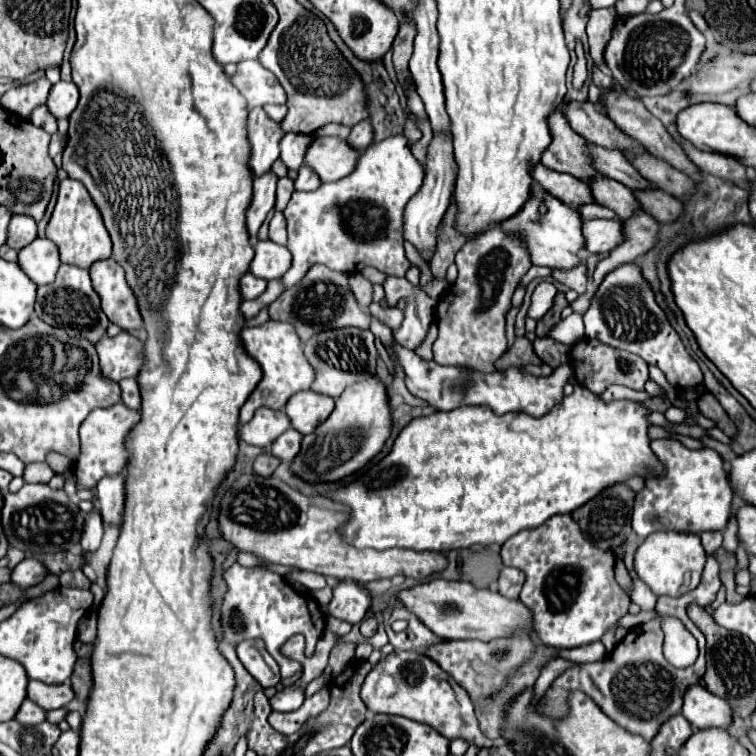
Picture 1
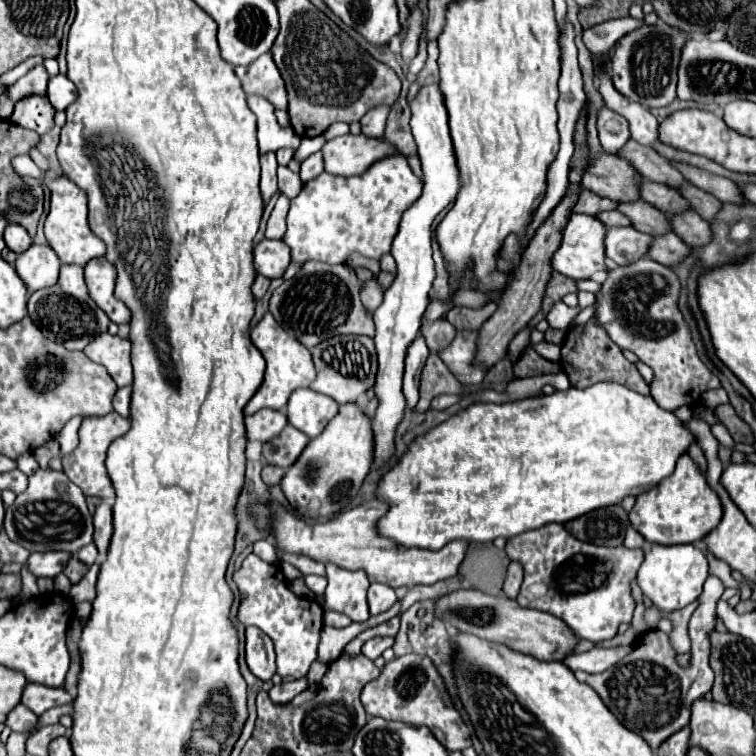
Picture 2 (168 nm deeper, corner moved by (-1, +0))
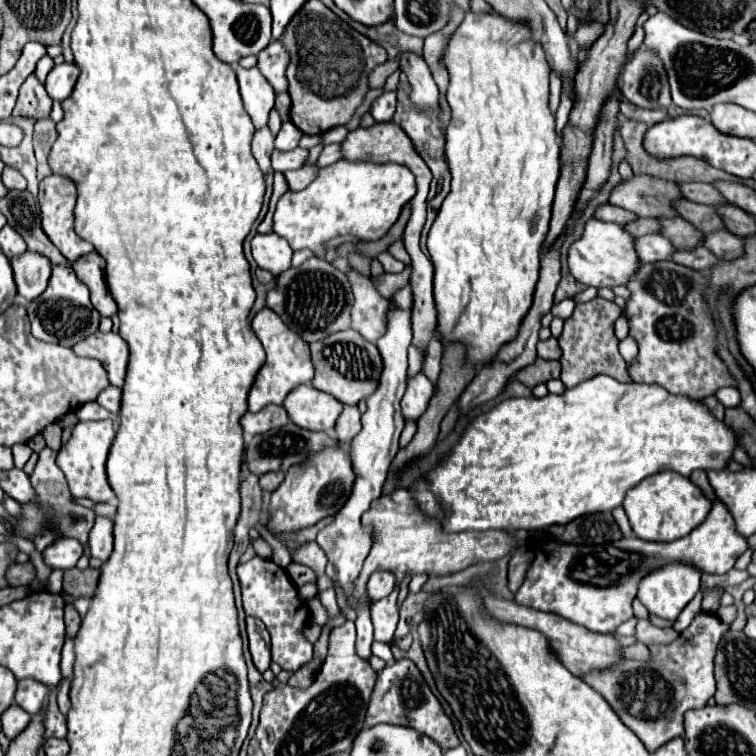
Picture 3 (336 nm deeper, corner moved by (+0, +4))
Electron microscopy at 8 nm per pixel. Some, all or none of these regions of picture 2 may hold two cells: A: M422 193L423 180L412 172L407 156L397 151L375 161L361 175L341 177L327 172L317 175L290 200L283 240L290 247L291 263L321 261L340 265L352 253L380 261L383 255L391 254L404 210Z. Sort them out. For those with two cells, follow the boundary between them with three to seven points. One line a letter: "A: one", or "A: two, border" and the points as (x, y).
A: one

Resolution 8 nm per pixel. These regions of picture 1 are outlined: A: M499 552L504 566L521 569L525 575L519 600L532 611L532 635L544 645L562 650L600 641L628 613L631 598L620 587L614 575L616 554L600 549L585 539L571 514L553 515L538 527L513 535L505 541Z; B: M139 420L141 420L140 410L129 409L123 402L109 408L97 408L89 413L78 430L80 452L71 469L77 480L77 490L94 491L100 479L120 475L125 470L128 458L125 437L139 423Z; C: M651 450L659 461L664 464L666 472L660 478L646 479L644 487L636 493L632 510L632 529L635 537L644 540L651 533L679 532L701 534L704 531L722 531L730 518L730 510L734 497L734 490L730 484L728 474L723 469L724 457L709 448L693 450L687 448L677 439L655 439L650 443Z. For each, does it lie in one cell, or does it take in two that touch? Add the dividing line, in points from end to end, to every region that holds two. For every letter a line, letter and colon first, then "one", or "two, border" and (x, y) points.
A: one
B: one
C: one

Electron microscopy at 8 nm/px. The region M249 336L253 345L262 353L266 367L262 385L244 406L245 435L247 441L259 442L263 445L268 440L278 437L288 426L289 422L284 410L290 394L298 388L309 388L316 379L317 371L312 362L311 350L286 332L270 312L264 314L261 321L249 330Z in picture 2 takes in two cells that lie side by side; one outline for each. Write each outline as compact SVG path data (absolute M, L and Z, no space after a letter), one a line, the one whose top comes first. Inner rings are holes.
M270 312L264 314L261 321L249 330L249 336L253 345L262 353L266 367L262 385L244 406L244 416L254 415L264 408L284 411L290 394L298 388L309 388L309 385L316 379L317 371L312 362L311 350L286 332Z
M260 409L254 415L245 416L245 435L247 441L263 445L278 437L288 424L287 415L283 410Z

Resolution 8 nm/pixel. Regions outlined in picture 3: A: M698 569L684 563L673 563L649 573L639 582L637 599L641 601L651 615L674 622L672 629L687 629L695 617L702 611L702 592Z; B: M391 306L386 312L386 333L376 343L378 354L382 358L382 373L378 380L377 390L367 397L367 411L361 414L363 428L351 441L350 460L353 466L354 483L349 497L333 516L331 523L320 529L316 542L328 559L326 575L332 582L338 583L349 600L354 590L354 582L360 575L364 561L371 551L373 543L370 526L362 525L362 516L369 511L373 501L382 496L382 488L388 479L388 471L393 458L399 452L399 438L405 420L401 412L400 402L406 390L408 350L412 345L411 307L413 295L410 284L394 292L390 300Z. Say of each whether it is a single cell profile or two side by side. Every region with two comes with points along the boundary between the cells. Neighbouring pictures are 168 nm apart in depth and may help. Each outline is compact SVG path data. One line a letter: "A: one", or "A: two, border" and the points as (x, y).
A: two, border (700, 591), (680, 611), (674, 622)
B: one

